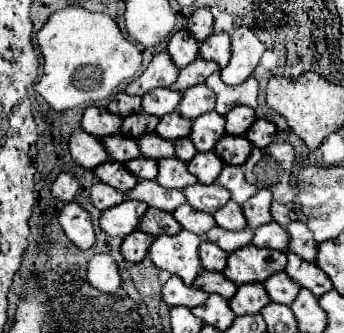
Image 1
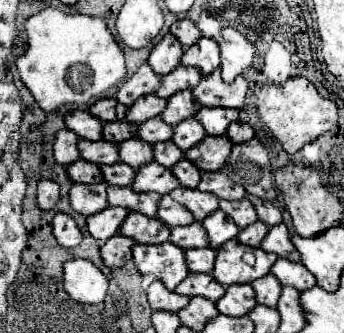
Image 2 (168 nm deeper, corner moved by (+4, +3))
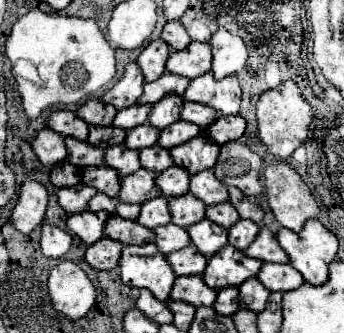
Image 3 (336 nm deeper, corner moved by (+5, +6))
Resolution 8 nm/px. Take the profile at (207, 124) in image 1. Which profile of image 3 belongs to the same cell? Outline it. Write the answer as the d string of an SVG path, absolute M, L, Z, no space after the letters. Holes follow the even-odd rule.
M177 121L173 125L169 125L167 129L161 131L161 137L159 137L159 147L163 149L173 149L181 143L187 143L191 141L193 137L197 137L201 133L201 129L193 123L185 123L185 121Z

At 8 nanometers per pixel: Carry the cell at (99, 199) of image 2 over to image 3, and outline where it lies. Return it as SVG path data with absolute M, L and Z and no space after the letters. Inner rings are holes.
M77 185L77 187L65 187L57 191L59 197L59 205L67 211L67 213L81 213L87 209L89 199L97 193L97 189L87 187L87 185Z

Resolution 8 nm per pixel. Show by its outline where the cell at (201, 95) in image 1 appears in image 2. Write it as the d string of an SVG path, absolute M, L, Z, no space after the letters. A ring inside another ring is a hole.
M182 90L182 92L178 92L178 94L174 94L174 96L168 98L168 106L166 106L166 110L162 112L162 118L164 118L166 124L176 126L176 124L180 124L182 120L194 116L200 108L202 108L202 106L196 104L196 100L194 100L194 96L192 96L192 90Z

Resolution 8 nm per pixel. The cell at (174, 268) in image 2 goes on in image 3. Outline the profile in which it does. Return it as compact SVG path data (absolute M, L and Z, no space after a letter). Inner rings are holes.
M153 243L123 247L119 259L121 281L127 287L149 289L155 299L167 301L175 275L163 253Z

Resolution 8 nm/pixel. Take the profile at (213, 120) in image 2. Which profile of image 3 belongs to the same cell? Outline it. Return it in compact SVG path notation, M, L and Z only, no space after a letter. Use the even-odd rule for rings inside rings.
M183 101L181 119L183 119L183 121L189 121L189 123L195 123L195 125L199 125L201 129L205 129L205 127L209 127L209 125L217 119L217 113L215 113L215 109L209 109L207 105Z

